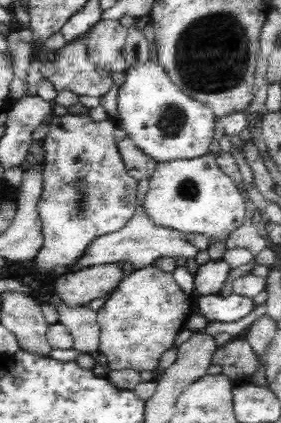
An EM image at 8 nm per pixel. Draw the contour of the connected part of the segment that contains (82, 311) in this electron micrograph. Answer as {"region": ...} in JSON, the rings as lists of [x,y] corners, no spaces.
{"region":[[[50,296],[47,300],[49,305],[53,305],[59,323],[66,326],[74,336],[74,349],[77,352],[95,352],[100,343],[100,326],[96,319],[96,310],[89,305],[75,306],[73,309],[65,305],[63,301],[57,300],[55,296]]]}

